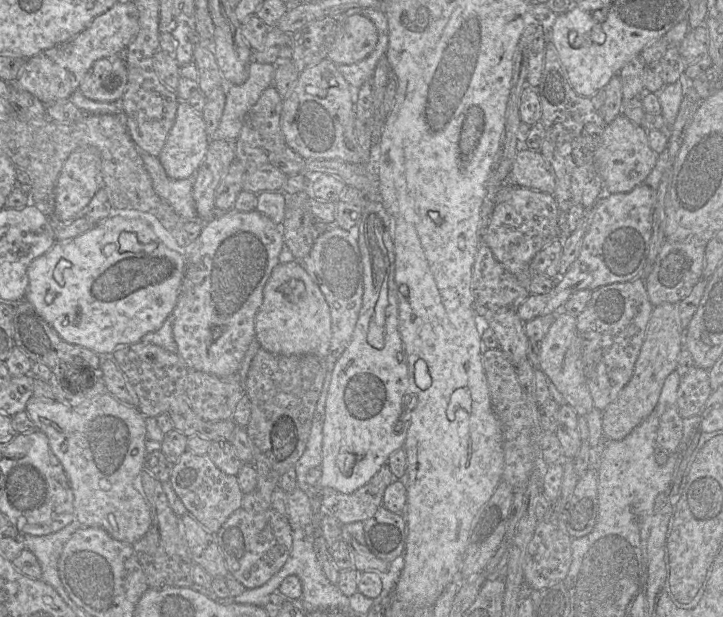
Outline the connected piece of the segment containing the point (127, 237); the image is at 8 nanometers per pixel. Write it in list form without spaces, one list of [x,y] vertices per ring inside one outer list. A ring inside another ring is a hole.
[[[112,214],[97,225],[93,225],[85,233],[69,241],[55,242],[49,251],[34,259],[27,269],[28,287],[24,298],[33,305],[37,313],[65,342],[91,350],[100,357],[108,357],[117,348],[137,343],[144,335],[156,331],[162,326],[176,306],[184,270],[185,259],[182,252],[167,248],[155,235],[149,224],[139,219],[126,219]]]

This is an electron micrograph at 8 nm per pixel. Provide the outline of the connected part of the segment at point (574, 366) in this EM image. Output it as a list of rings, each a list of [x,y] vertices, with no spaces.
[[[556,311],[555,318],[544,338],[539,342],[539,368],[553,382],[577,415],[586,416],[594,408],[593,400],[586,384],[582,363],[581,339],[576,318],[566,311]]]

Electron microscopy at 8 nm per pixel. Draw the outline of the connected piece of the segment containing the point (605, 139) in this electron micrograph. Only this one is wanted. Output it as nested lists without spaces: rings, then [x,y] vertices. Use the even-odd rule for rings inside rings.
[[[618,115],[606,124],[594,153],[596,170],[603,181],[605,193],[627,193],[643,184],[656,165],[658,154],[649,146],[647,130]]]

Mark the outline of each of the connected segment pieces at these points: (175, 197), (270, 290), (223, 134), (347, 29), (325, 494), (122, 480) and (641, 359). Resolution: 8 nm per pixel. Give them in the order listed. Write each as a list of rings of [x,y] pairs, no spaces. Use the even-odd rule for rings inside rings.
[[[142,150],[139,152],[156,194],[183,219],[198,220],[192,196],[195,174],[181,180],[171,179],[167,176],[158,157],[153,157]]]
[[[287,256],[284,262],[273,269],[263,290],[263,302],[256,314],[255,337],[261,348],[274,354],[327,356],[331,341],[330,309],[318,285],[308,275],[301,261]]]
[[[251,61],[246,82],[242,85],[227,85],[221,120],[211,140],[235,142],[238,139],[245,116],[257,103],[261,94],[273,85],[274,71],[273,64]]]
[[[358,12],[343,19],[327,58],[336,65],[353,64],[366,58],[378,41],[374,23]]]
[[[387,463],[372,479],[351,494],[343,494],[333,488],[321,490],[321,502],[328,514],[332,514],[340,524],[364,522],[374,516],[382,505],[386,488],[395,480]]]
[[[109,392],[79,406],[32,396],[25,411],[48,438],[73,492],[75,520],[81,527],[99,527],[128,544],[139,540],[151,525],[151,512],[139,488],[147,440],[145,416]]]
[[[662,303],[653,307],[632,377],[617,398],[602,411],[604,439],[624,439],[651,414],[658,402],[665,379],[678,365],[678,357],[683,347],[683,335],[677,304]]]

